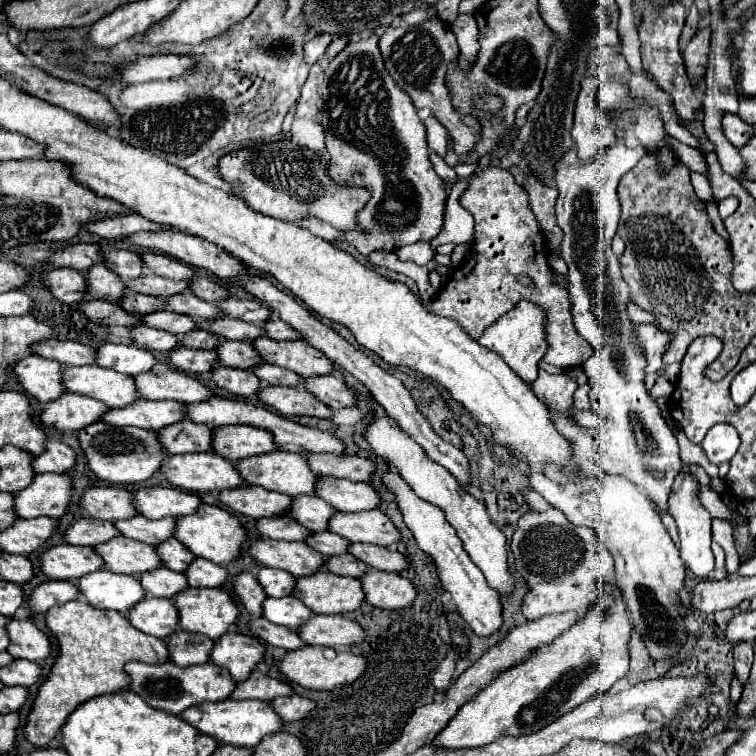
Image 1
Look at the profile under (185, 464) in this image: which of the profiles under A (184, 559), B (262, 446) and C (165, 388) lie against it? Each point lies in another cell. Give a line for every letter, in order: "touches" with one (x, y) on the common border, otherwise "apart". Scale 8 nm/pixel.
A: apart
B: touches (223, 456)
C: apart

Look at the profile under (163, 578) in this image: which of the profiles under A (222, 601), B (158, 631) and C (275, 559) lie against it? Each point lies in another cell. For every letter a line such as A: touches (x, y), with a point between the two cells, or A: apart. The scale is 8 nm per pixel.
A: touches (180, 591)
B: touches (161, 597)
C: apart

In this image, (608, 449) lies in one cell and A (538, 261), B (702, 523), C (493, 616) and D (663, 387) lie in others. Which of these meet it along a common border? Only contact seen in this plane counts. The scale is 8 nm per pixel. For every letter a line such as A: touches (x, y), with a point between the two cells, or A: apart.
A: touches (575, 327)
B: touches (671, 487)
C: apart
D: touches (651, 395)

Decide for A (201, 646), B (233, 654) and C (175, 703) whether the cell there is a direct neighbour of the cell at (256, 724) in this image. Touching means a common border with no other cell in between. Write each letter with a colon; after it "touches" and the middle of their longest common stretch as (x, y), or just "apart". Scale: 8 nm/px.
A: apart
B: apart
C: touches (204, 702)

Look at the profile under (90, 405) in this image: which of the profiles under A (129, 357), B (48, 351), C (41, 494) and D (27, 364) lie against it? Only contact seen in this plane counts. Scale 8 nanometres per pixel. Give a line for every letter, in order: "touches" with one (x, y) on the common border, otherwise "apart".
A: apart
B: apart
C: apart
D: touches (56, 399)

